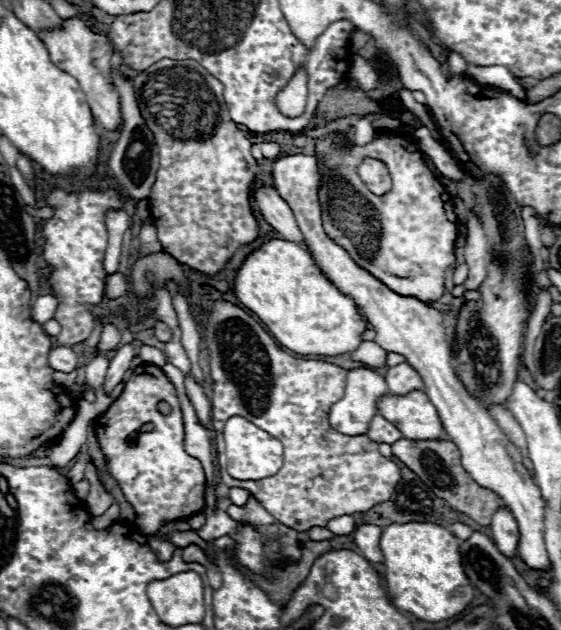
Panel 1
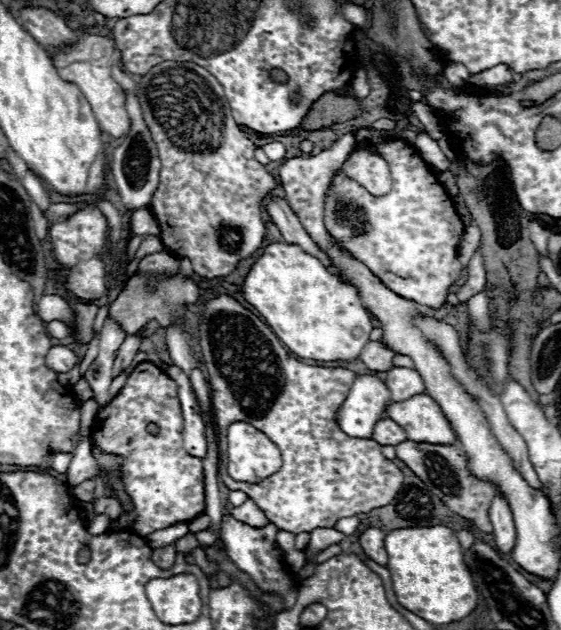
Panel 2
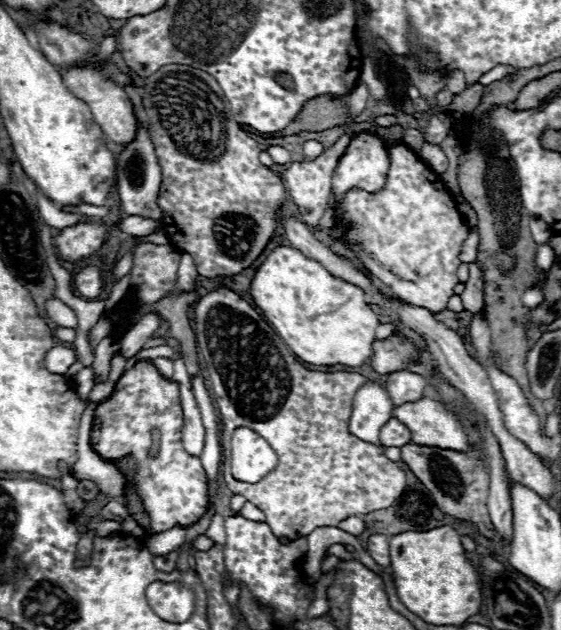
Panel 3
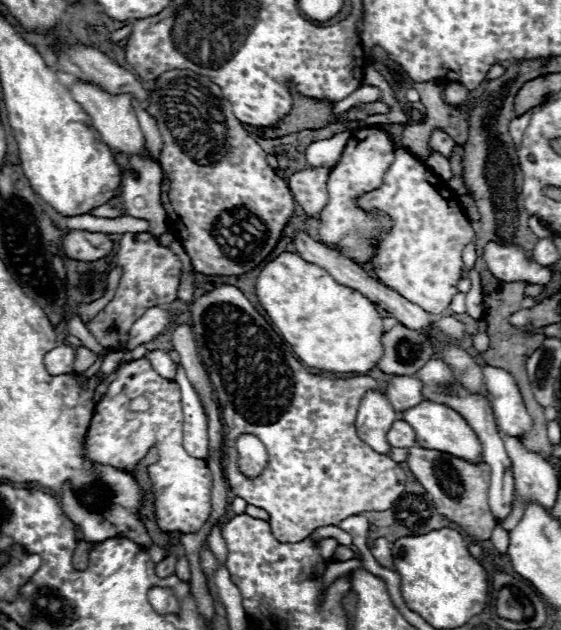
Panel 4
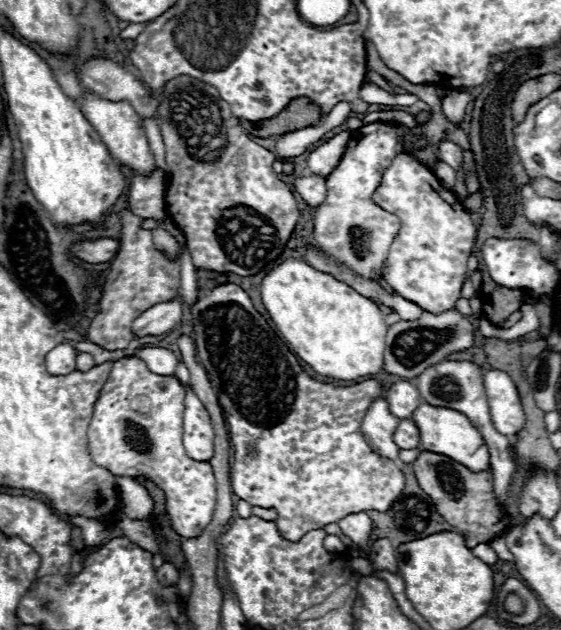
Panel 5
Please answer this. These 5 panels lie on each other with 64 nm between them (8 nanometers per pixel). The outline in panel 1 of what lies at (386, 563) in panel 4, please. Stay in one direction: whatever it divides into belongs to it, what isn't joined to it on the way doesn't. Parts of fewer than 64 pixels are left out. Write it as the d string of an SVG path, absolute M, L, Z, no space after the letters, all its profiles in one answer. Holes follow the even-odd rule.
M362 524L354 530L354 544L370 562L382 562L382 550L380 550L380 534L382 528L374 524Z

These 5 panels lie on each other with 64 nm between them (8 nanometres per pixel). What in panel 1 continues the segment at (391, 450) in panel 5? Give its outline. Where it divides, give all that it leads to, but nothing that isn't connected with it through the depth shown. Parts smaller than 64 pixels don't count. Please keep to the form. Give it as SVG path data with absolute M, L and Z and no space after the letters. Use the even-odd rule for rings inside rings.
M354 368L346 374L344 396L332 404L328 420L330 426L342 434L366 434L368 422L376 414L376 398L386 394L384 378L372 368Z

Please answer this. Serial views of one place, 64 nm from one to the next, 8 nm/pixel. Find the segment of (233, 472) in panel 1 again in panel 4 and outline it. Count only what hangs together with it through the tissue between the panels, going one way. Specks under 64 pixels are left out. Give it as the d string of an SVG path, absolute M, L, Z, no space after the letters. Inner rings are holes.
M240 434L236 438L236 452L238 452L238 470L248 478L260 476L262 470L268 466L268 450L252 434Z

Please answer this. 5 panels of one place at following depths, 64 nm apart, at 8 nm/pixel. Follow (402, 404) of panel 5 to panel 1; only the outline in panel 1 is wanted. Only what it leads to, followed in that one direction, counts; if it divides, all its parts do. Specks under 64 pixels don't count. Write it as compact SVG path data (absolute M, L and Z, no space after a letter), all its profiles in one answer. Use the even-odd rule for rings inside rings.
M408 362L390 366L386 370L386 376L384 378L386 378L388 390L392 394L406 394L410 390L422 390L424 388L420 374Z

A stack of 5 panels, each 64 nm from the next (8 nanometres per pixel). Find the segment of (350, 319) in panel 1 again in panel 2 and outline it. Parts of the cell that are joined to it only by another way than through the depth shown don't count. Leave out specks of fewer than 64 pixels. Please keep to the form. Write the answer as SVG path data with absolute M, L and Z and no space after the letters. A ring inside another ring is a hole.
M270 244L246 274L242 296L260 312L280 342L300 358L354 360L374 328L356 288L330 274L298 244Z

